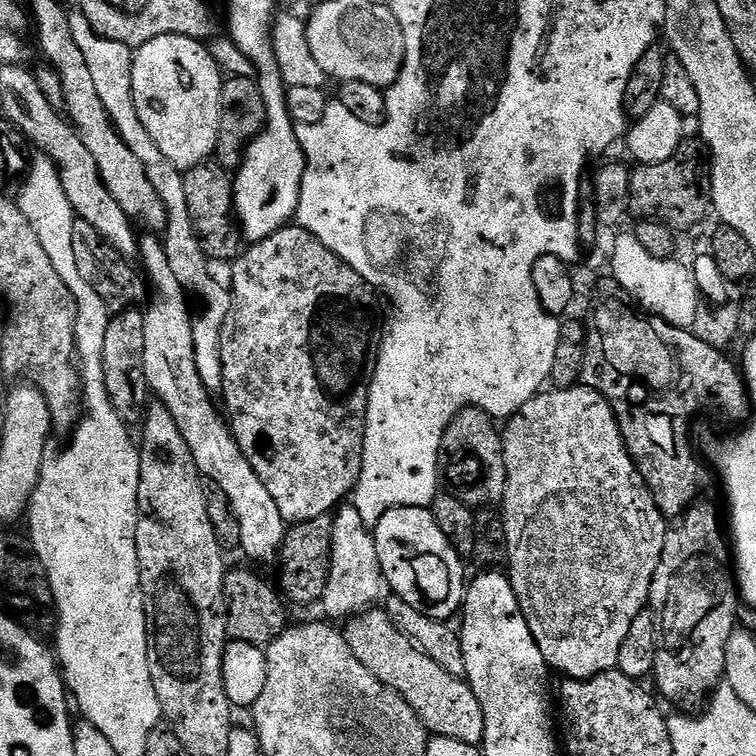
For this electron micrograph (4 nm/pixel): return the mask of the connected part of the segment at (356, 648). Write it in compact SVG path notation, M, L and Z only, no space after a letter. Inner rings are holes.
M369 610L353 616L342 631L354 658L386 686L390 686L420 715L432 736L454 738L477 746L484 742L484 715L472 688L461 677L450 674L434 658L412 643L412 639L388 617L387 611Z

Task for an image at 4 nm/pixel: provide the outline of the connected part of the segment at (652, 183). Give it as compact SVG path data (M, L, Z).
M685 139L666 162L639 165L628 181L628 211L641 221L665 224L676 234L698 227L708 212L710 216L713 211L712 170L703 140Z

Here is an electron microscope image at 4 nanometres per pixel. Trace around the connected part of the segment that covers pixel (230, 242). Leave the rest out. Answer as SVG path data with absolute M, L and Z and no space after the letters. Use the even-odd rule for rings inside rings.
M205 162L187 169L184 172L184 181L186 182L186 202L190 206L190 222L194 226L194 234L198 238L205 256L209 260L235 261L242 251L242 233L236 219L236 199L232 189L234 180L229 169L221 168L215 162Z

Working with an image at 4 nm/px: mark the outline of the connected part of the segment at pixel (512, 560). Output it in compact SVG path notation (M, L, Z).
M560 388L557 392L541 391L539 396L530 398L522 410L508 417L502 428L504 441L504 461L506 462L506 494L502 505L502 519L508 543L507 567L512 567L510 579L518 602L522 606L522 614L526 614L526 622L530 626L530 634L534 634L534 642L538 642L538 650L542 650L542 658L553 669L561 672L561 677L569 680L589 680L603 672L611 672L618 662L618 650L622 650L622 642L630 630L630 622L645 611L648 604L650 586L654 578L654 570L658 570L658 562L662 558L662 546L669 530L666 517L658 510L642 474L634 466L628 453L628 447L620 433L616 415L608 399L592 388Z

